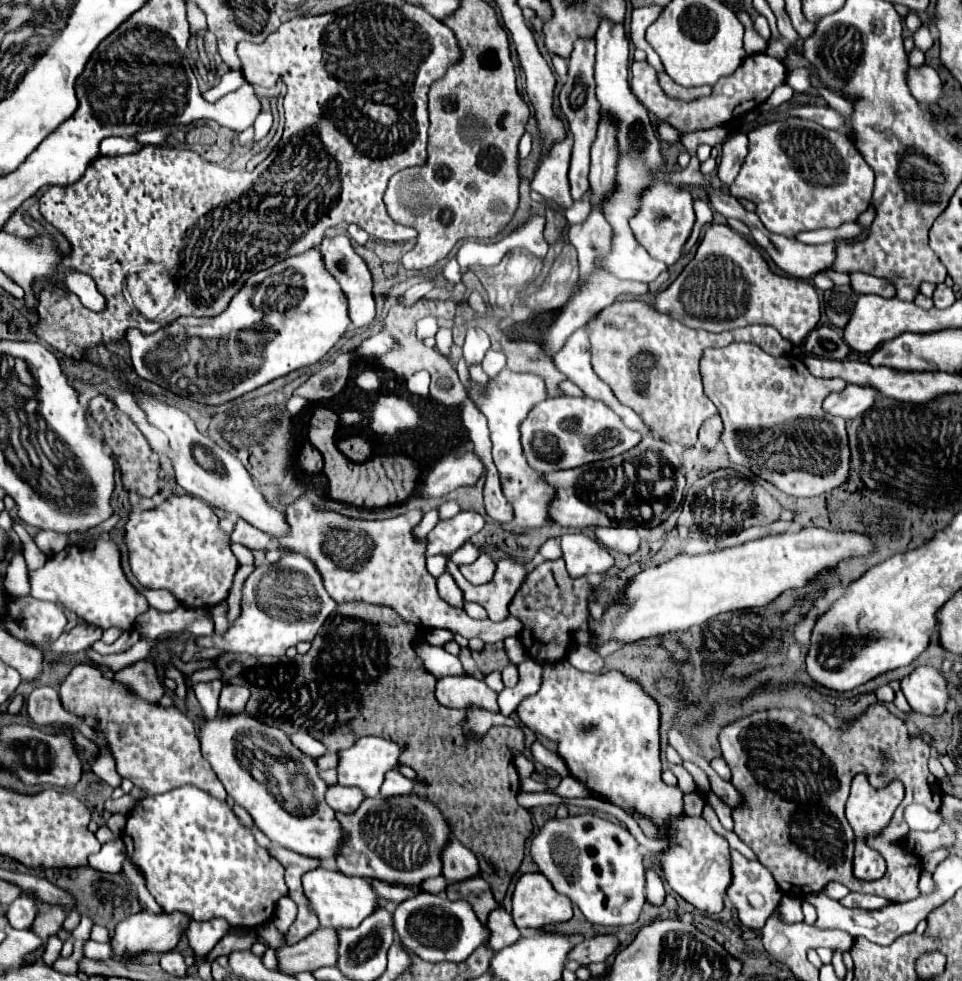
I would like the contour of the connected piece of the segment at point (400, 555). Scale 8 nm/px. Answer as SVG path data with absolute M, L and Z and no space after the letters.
M301 498L287 508L287 522L291 532L281 538L281 546L307 554L323 576L329 596L337 602L367 602L377 606L391 606L405 622L415 622L423 630L447 628L465 638L477 638L493 644L511 636L519 636L521 622L515 616L503 622L473 620L465 610L443 602L435 588L435 578L425 570L425 540L413 538L411 530L421 520L421 510L409 510L389 520L351 520L335 512L317 512L315 506Z

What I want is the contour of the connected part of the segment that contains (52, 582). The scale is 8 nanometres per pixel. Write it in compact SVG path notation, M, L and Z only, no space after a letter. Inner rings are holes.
M93 538L89 542L93 550L87 550L83 546L67 546L57 556L49 558L43 568L29 570L29 596L35 600L55 602L75 612L87 624L99 626L103 630L111 626L131 630L133 620L149 608L147 600L139 596L135 588L125 580L119 566L117 546L103 538Z

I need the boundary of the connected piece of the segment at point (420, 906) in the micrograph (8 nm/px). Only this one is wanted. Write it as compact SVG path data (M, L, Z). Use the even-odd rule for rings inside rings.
M419 892L401 902L393 914L393 926L397 942L427 962L463 962L471 952L487 944L491 938L489 928L479 922L465 900L451 902L443 894L429 892Z

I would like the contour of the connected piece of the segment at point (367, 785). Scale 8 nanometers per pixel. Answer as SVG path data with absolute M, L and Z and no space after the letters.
M363 736L351 748L339 750L337 782L361 788L367 796L377 796L383 776L397 764L401 748L379 736Z

